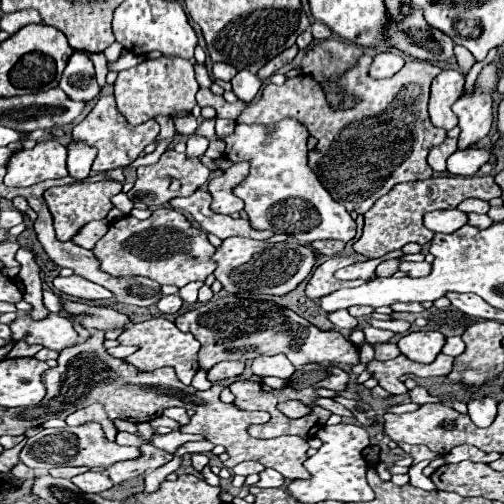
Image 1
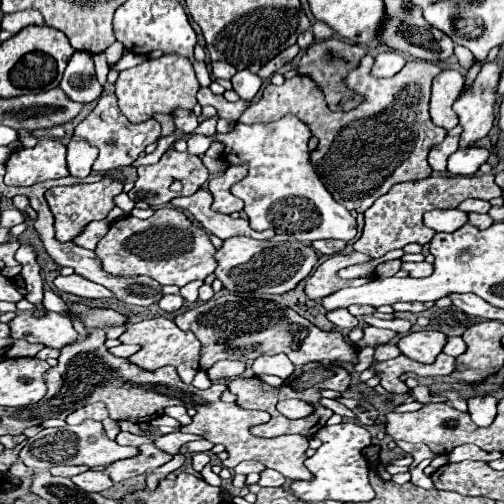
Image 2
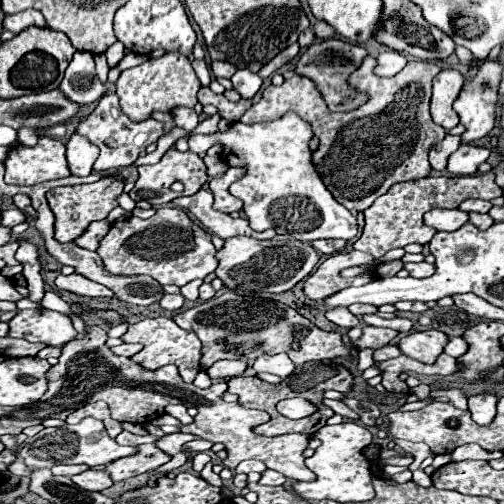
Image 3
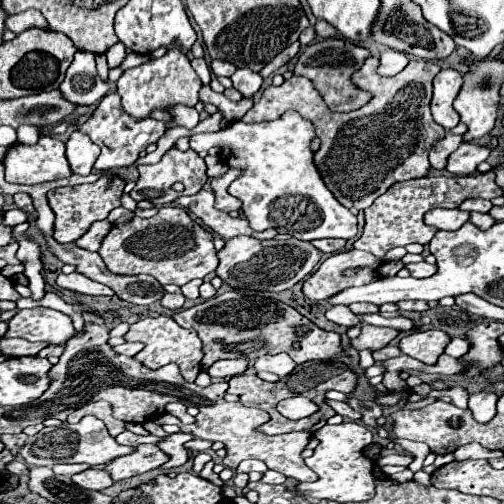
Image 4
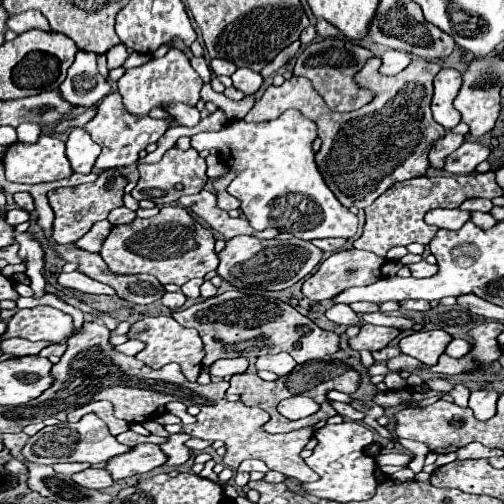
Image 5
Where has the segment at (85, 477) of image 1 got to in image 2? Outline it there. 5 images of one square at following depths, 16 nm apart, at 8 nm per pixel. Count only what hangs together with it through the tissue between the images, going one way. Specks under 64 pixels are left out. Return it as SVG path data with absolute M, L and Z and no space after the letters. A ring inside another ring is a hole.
M88 470L84 474L72 476L72 482L82 490L82 492L104 492L112 486L112 480L108 478L106 472L102 470Z

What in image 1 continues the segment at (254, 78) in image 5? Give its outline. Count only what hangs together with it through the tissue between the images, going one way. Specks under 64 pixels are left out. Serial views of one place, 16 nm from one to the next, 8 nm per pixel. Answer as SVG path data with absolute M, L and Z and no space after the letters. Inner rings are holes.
M242 70L230 80L230 84L232 84L232 92L238 96L238 100L242 100L244 104L250 104L254 100L254 96L258 94L262 82L256 74L250 74L248 70Z

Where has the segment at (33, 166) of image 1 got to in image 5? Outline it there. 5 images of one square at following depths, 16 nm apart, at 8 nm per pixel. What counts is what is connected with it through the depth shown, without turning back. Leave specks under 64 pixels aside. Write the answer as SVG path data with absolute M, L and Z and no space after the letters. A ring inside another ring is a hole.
M42 134L36 144L16 142L8 146L2 162L10 182L38 184L72 176L64 142L50 134Z

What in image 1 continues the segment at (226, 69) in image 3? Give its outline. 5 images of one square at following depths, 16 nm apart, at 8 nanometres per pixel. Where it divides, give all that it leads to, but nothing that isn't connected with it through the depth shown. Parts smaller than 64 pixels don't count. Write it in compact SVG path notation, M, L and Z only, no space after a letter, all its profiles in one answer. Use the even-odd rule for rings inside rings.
M214 64L212 68L212 74L214 74L214 80L224 80L224 82L230 82L232 76L236 76L236 68L232 68L230 64Z

